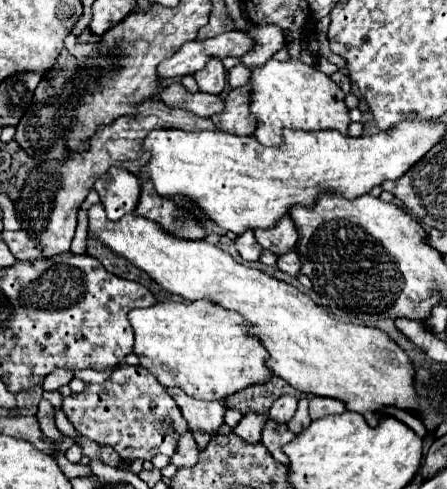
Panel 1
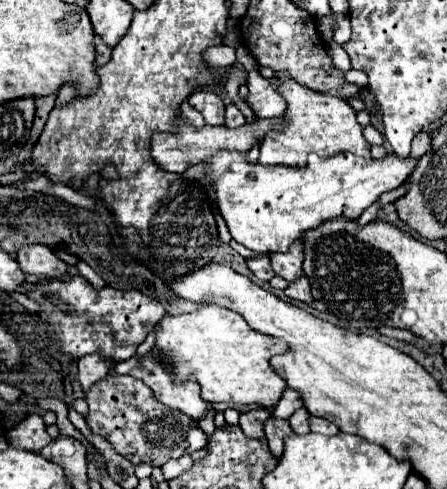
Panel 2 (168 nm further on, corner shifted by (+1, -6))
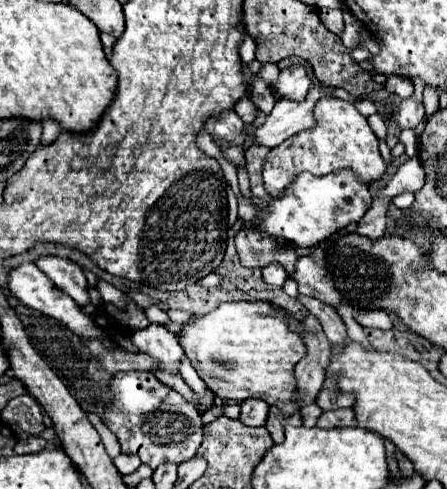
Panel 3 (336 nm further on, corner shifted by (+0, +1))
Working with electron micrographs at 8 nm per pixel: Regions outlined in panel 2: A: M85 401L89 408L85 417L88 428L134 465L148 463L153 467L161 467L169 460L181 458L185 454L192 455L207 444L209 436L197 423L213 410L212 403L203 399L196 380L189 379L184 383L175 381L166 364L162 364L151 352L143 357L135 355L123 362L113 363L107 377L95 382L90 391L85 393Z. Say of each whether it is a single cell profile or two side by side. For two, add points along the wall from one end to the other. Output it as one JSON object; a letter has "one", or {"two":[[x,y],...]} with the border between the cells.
{"A":{"two":[[107,377],[127,373],[141,379],[168,407],[182,411],[197,422]]}}

